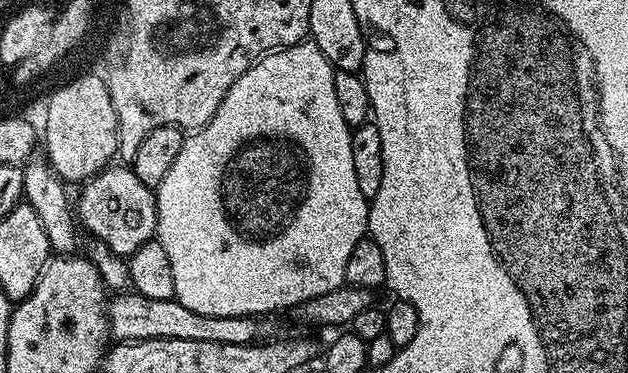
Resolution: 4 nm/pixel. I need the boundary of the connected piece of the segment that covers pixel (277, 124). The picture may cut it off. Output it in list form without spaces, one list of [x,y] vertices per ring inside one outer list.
[[[313,42],[277,49],[254,61],[248,71],[240,74],[240,78],[232,82],[232,90],[228,90],[224,102],[220,102],[217,114],[203,128],[191,131],[183,139],[176,162],[172,162],[168,174],[164,174],[164,182],[160,182],[156,189],[156,239],[164,246],[172,266],[172,282],[176,282],[174,299],[188,306],[188,310],[213,316],[261,317],[262,312],[274,312],[277,308],[292,310],[300,302],[308,302],[308,298],[320,298],[320,294],[328,294],[328,290],[336,290],[346,284],[348,257],[356,242],[363,240],[368,232],[366,223],[370,217],[370,204],[368,197],[360,194],[360,186],[356,182],[356,169],[352,163],[352,130],[340,115],[340,102],[336,102],[335,71]]]

